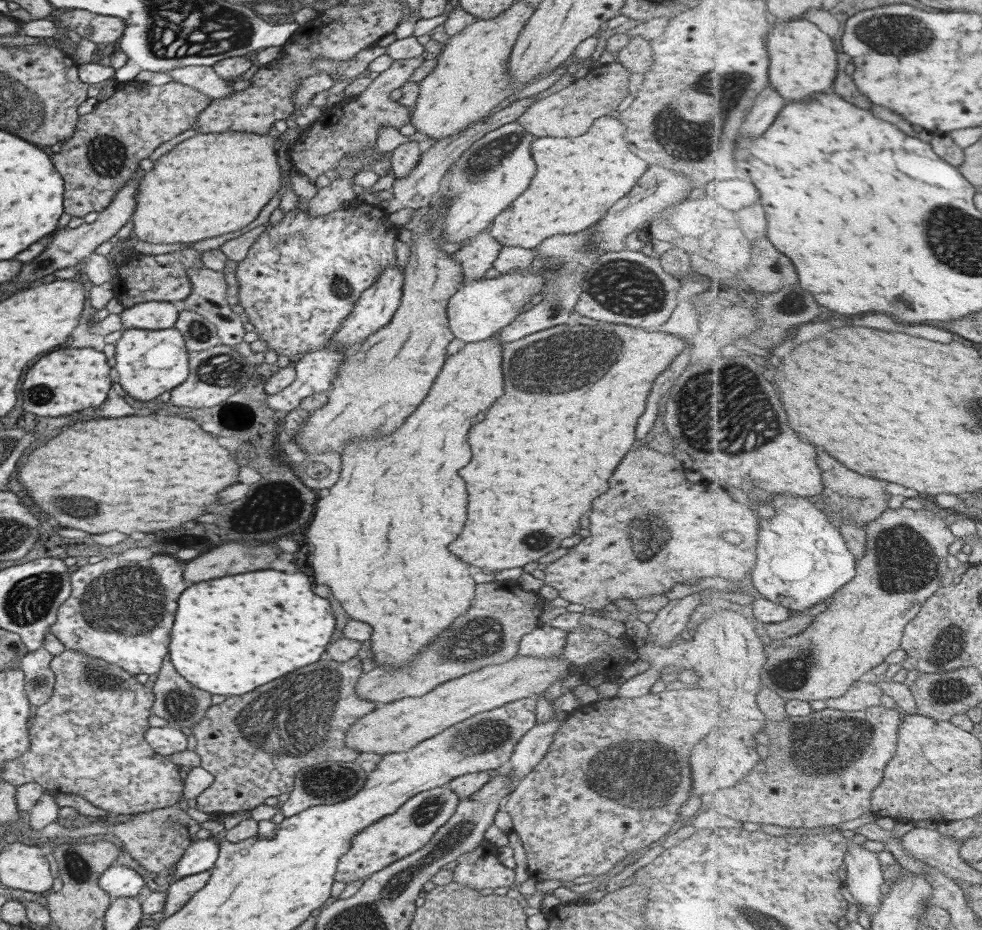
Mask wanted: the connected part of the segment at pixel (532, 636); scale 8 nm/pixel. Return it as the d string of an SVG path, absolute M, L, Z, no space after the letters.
M540 624L520 638L517 655L548 657L558 654L566 643L566 631Z

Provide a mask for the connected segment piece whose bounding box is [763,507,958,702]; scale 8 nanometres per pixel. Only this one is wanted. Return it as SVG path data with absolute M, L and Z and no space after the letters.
M888 508L883 514L880 514L875 520L865 522L866 531L868 532L868 539L866 544L865 556L862 556L857 560L857 574L856 577L841 591L833 595L831 601L828 602L828 608L815 616L815 620L803 631L794 637L789 639L775 639L772 640L772 649L769 650L771 654L770 658L781 658L785 656L785 662L777 664L773 670L763 670L763 674L769 676L769 688L773 688L773 691L779 692L783 700L807 700L816 701L821 700L826 702L831 698L840 698L847 695L847 692L861 680L863 674L867 674L871 668L883 664L887 660L889 654L893 654L895 650L899 650L901 646L901 638L903 638L903 632L905 632L905 626L917 618L917 614L921 612L923 604L931 598L937 591L941 589L941 582L943 582L943 576L949 572L949 566L947 566L947 556L949 556L949 546L953 542L957 542L958 537L949 530L949 522L945 518L941 518L939 514L931 512L925 509L912 510L909 508Z

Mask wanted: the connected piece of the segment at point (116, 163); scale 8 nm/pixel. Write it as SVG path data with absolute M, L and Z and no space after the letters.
M169 81L160 86L117 82L111 96L97 102L89 113L78 116L71 136L61 143L59 152L51 156L55 170L63 178L63 212L82 218L89 212L103 211L117 191L134 176L139 160L148 158L157 146L190 128L209 103L210 99L204 94L178 82Z

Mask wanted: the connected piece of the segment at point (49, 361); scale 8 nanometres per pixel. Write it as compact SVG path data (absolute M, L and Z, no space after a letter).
M91 347L55 350L37 360L25 372L21 382L21 406L25 412L37 416L65 416L89 406L99 406L111 386L107 374L109 366L105 364L103 354L95 352Z

